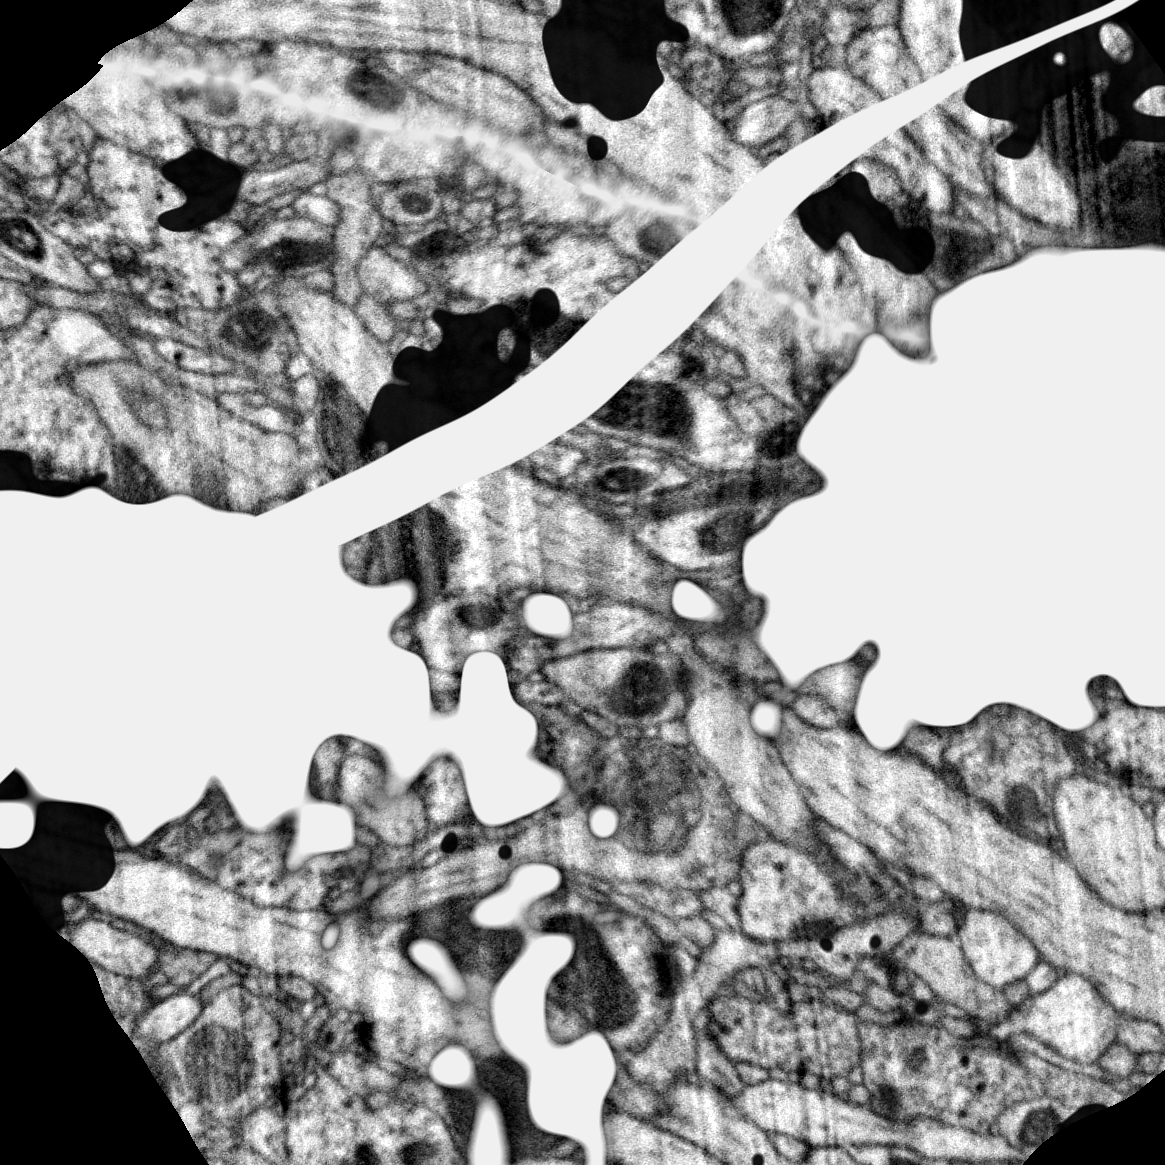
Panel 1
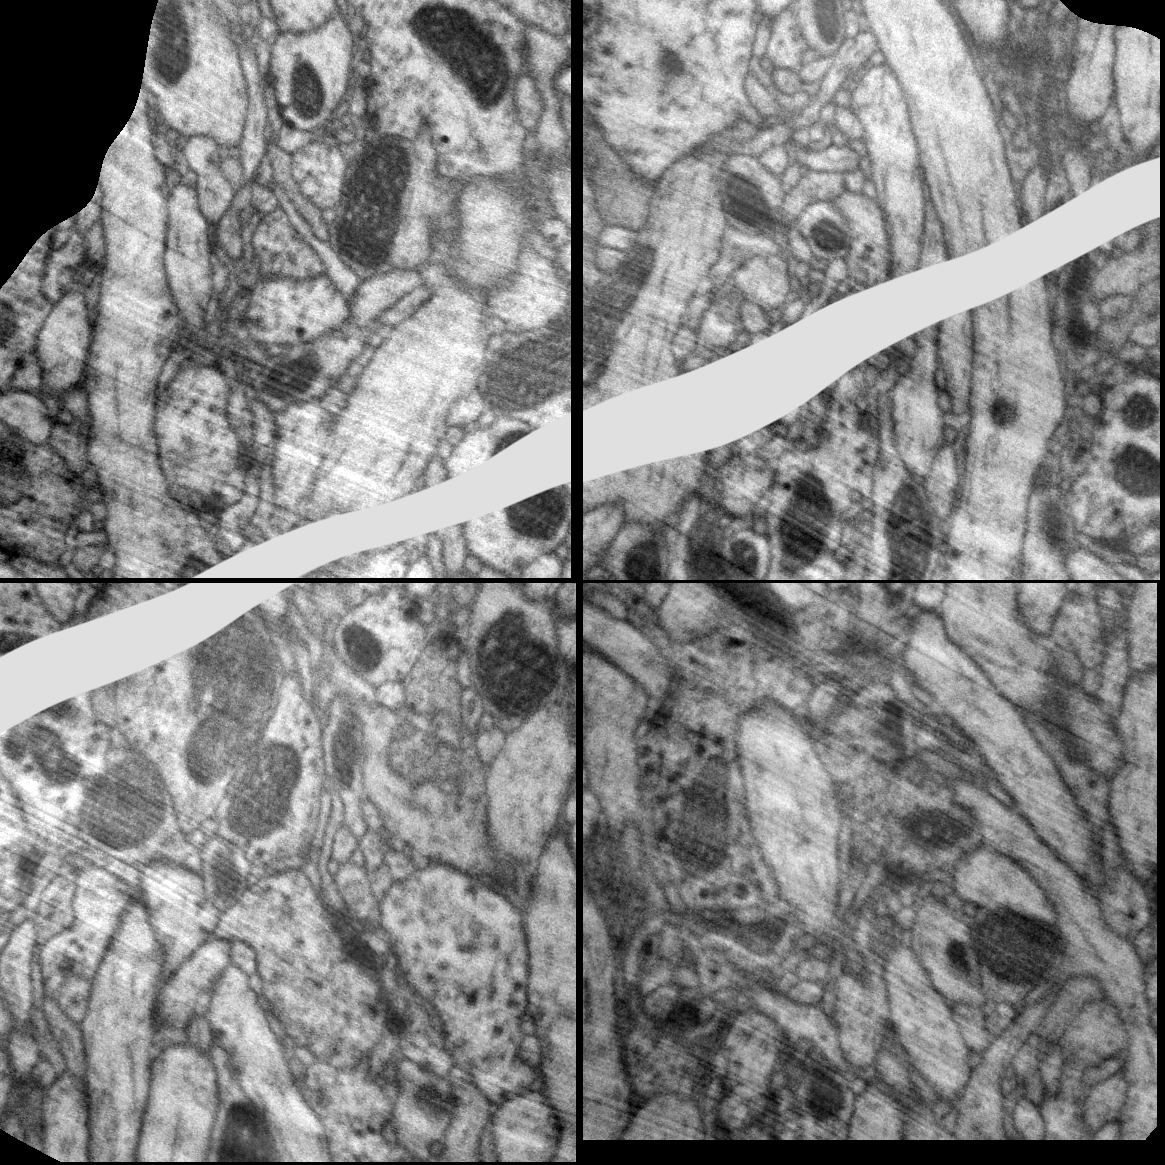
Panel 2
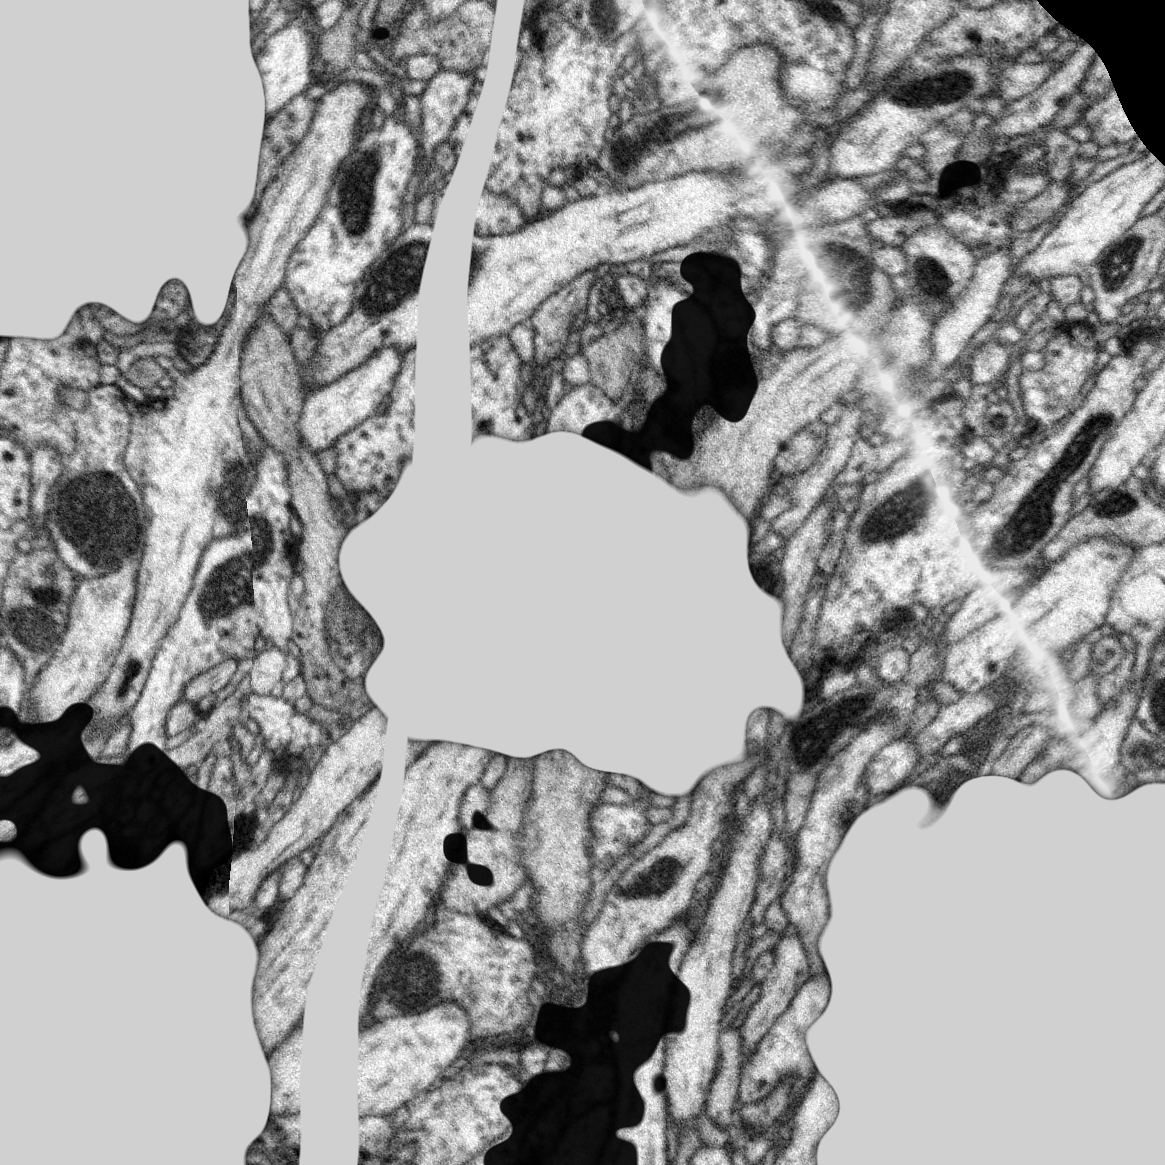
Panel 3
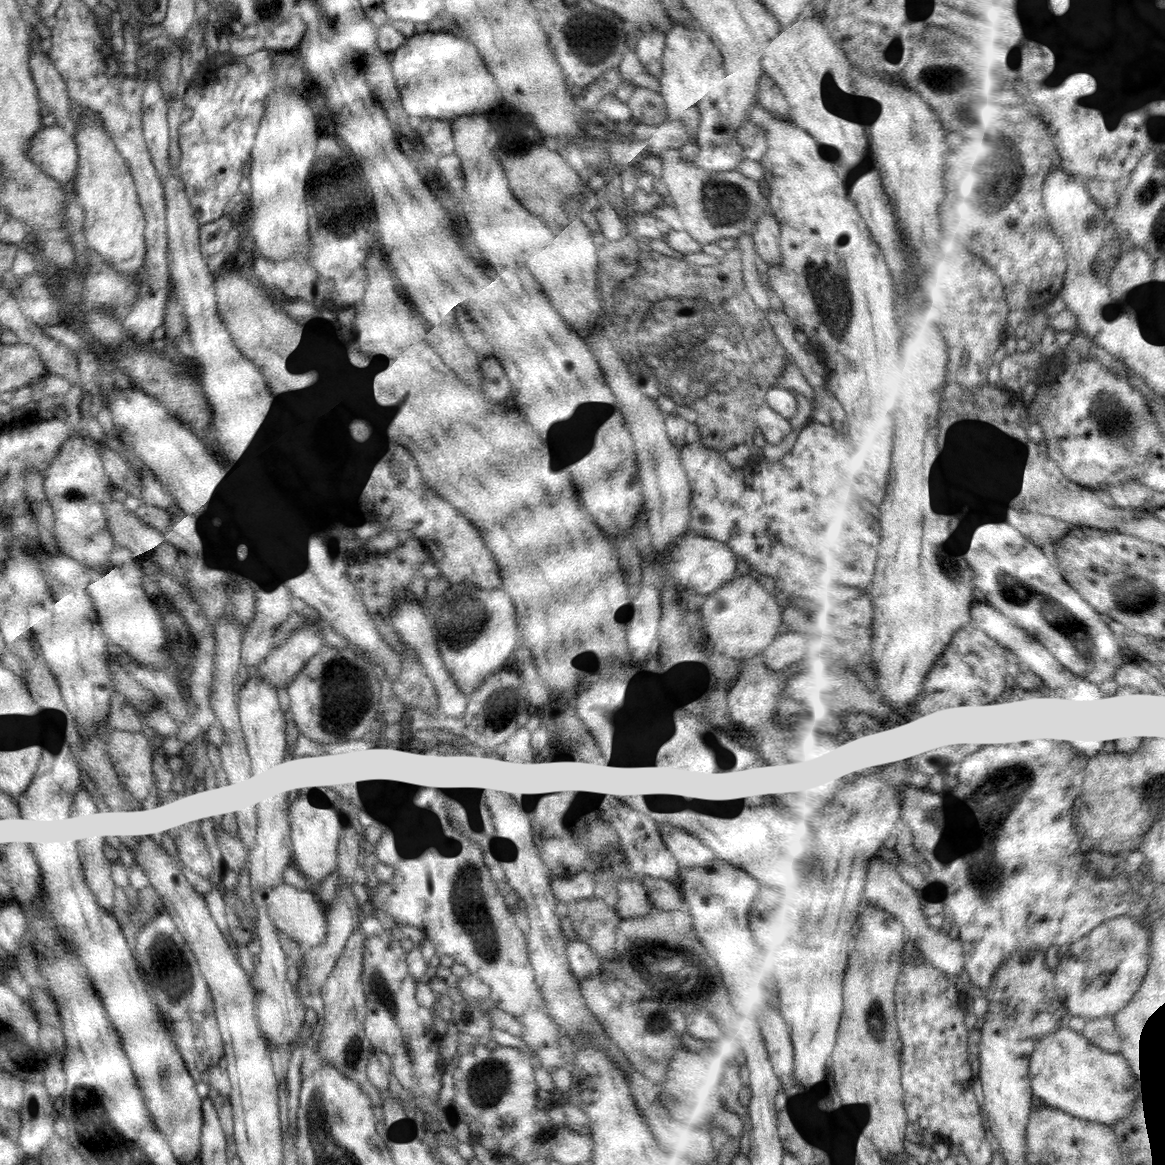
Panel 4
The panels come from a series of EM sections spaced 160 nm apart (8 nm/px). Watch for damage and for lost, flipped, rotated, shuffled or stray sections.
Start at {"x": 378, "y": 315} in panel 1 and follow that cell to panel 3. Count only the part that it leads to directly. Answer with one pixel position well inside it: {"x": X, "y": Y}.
{"x": 810, "y": 487}

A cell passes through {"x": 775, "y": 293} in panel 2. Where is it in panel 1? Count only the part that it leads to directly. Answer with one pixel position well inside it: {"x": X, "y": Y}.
{"x": 386, "y": 280}

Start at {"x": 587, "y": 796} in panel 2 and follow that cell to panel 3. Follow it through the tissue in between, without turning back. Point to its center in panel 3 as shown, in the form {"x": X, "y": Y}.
{"x": 474, "y": 804}

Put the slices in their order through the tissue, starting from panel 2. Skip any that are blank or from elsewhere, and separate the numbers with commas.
2, 1, 3, 4

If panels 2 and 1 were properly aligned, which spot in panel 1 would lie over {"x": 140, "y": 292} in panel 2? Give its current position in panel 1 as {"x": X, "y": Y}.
{"x": 130, "y": 887}

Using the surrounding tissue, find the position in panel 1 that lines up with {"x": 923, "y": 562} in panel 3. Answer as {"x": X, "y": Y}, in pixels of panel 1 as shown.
{"x": 580, "y": 272}

